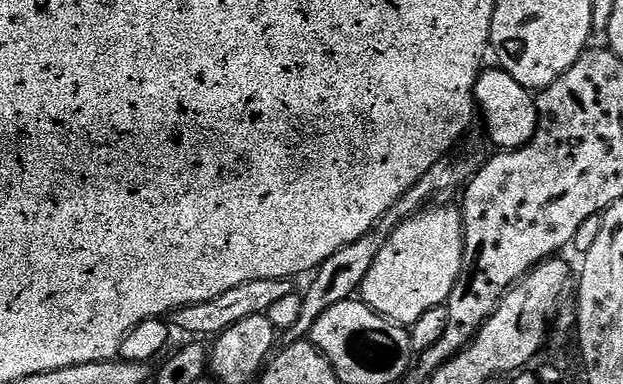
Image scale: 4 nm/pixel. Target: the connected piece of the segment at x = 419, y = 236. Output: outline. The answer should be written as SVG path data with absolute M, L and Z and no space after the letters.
M443 203L420 208L388 233L363 280L362 301L396 325L410 327L425 311L444 304L459 278L463 262L463 215L456 206L454 209L439 204Z

